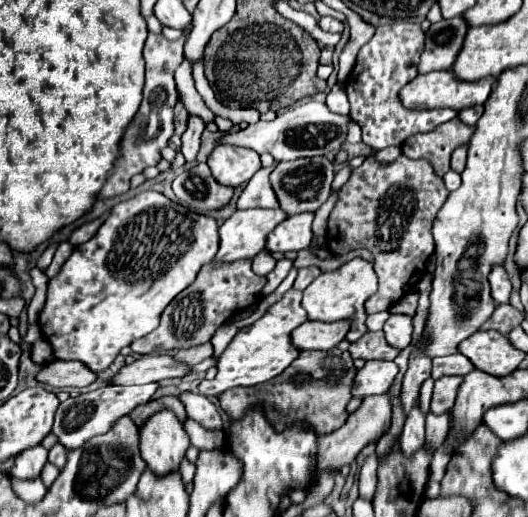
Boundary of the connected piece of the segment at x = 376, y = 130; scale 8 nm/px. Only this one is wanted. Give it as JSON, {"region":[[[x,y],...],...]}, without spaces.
{"region":[[[414,19],[395,20],[385,26],[377,26],[375,36],[359,50],[357,64],[345,82],[345,90],[351,104],[351,118],[363,130],[363,142],[373,150],[389,146],[401,146],[409,136],[429,132],[435,126],[457,116],[455,110],[407,110],[399,102],[399,90],[417,76],[417,62],[423,52],[425,34]]]}

